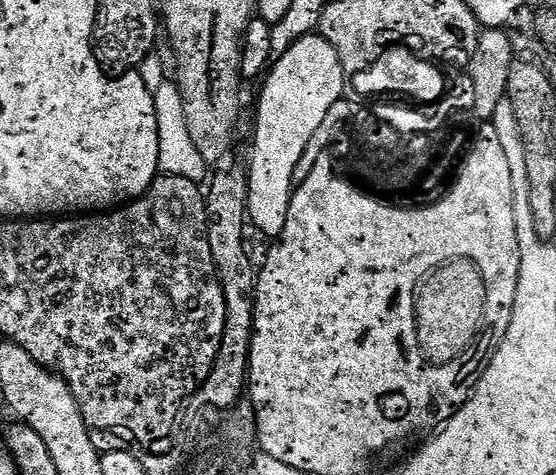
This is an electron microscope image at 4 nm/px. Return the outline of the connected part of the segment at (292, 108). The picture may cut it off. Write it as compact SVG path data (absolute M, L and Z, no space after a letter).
M302 37L285 55L270 66L263 90L259 93L259 110L255 113L255 137L251 151L251 169L247 173L247 216L259 233L277 239L285 231L289 203L293 192L293 171L317 127L324 122L329 107L344 96L345 74L337 51L324 37Z

